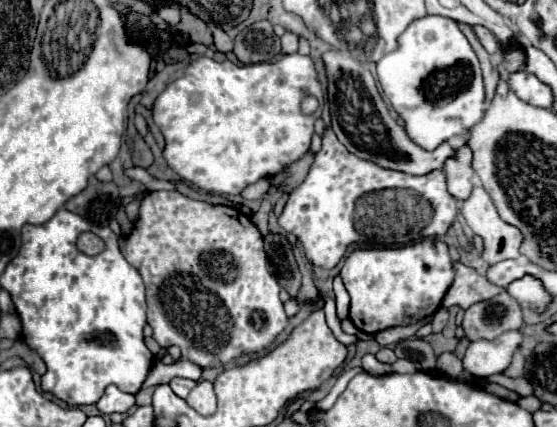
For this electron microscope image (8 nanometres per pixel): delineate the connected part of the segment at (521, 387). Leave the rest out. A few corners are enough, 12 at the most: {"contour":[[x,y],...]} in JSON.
{"contour":[[493,375],[489,383],[499,383],[515,393],[531,395],[531,385],[519,377],[511,379],[505,375]]}

